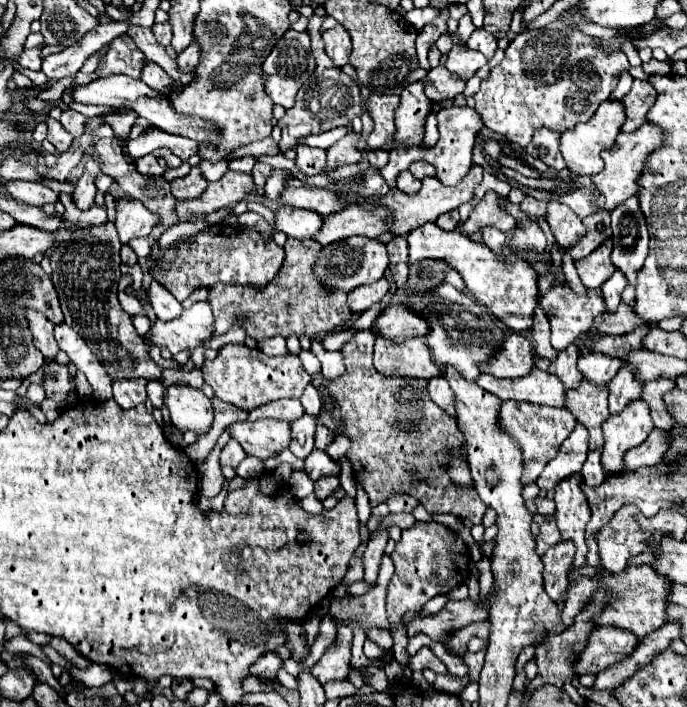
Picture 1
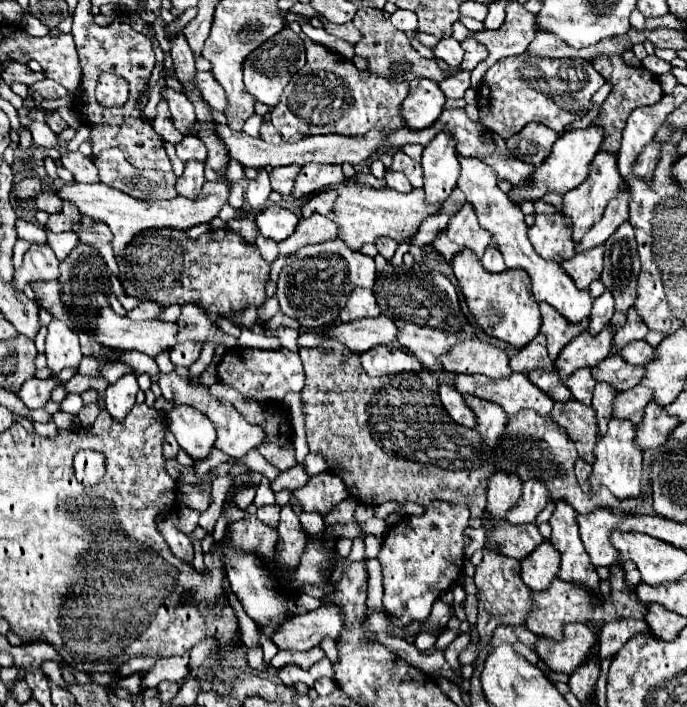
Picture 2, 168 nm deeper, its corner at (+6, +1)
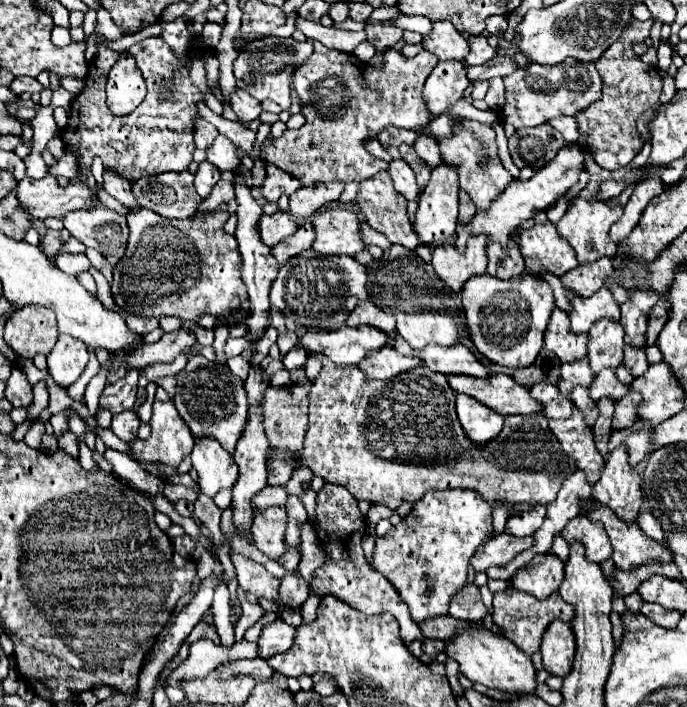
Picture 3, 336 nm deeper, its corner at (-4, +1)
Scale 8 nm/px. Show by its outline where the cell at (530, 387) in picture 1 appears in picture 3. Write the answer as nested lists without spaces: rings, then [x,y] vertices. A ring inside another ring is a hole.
[[[448,375],[446,379],[448,379],[448,385],[456,393],[464,393],[464,395],[476,399],[478,403],[490,407],[492,411],[500,413],[500,415],[528,415],[528,413],[542,411],[542,405],[530,397],[530,389],[518,385],[510,375],[490,375],[488,379],[476,379],[470,375]]]

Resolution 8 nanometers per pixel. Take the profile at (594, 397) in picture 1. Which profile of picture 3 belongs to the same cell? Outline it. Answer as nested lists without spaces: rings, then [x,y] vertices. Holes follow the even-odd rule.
[[[574,411],[570,419],[550,419],[548,427],[560,441],[562,449],[576,461],[578,469],[586,473],[586,483],[594,485],[600,479],[604,459],[596,451],[592,429],[586,427],[580,411]]]

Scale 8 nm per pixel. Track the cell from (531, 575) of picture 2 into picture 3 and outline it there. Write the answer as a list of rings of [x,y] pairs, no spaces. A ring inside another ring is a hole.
[[[544,553],[536,555],[532,563],[522,567],[512,577],[510,585],[518,591],[534,595],[536,599],[546,599],[548,595],[558,591],[562,581],[564,581],[564,563],[554,553]]]

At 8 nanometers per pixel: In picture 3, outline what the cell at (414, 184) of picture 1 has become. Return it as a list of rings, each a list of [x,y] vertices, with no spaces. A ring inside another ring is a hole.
[[[392,159],[388,165],[390,165],[388,173],[394,181],[394,189],[408,201],[418,199],[420,187],[416,185],[416,177],[414,177],[414,171],[410,169],[410,165],[404,159]]]

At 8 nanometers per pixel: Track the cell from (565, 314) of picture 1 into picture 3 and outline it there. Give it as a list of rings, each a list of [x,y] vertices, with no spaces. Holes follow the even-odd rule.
[[[554,309],[546,335],[544,335],[544,347],[552,351],[560,363],[572,363],[586,357],[586,345],[588,335],[578,335],[570,329],[570,319],[564,311]]]

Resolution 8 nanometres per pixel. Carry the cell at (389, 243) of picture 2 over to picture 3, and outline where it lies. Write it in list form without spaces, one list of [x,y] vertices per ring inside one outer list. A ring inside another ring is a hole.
[[[360,219],[360,221],[362,221],[362,225],[360,225],[360,237],[364,239],[366,245],[378,245],[380,249],[388,249],[390,247],[390,241],[384,235],[380,235],[378,231],[374,231],[364,219]]]

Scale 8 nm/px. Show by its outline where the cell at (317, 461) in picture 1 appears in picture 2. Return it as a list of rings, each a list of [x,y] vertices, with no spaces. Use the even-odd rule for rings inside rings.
[[[300,463],[300,465],[296,465],[296,467],[292,467],[292,469],[280,473],[280,475],[272,481],[270,487],[272,487],[272,491],[280,491],[280,489],[290,489],[290,491],[294,491],[294,489],[298,489],[298,487],[304,487],[306,481],[308,481],[308,473],[306,473],[304,463]]]

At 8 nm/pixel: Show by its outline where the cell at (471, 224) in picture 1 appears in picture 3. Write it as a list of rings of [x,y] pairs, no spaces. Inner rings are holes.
[[[474,235],[468,239],[466,251],[458,253],[452,245],[440,245],[432,251],[432,267],[436,275],[454,293],[460,293],[462,285],[474,277],[486,273],[486,247],[490,239],[486,235]]]

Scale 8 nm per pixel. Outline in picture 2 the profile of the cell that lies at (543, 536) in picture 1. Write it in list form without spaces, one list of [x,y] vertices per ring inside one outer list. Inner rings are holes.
[[[498,523],[496,531],[490,535],[494,539],[494,545],[504,553],[514,559],[526,559],[540,543],[546,539],[538,531],[534,523],[528,525],[512,525],[512,523]]]

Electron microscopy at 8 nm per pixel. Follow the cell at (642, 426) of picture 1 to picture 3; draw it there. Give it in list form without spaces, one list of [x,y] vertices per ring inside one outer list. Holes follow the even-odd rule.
[[[626,447],[610,453],[600,481],[592,487],[592,499],[610,507],[624,523],[632,523],[642,503],[640,475],[630,467]]]

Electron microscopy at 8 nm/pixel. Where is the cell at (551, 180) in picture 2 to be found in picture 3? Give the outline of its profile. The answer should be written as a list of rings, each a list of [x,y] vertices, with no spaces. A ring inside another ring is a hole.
[[[578,145],[572,147],[562,147],[556,157],[552,159],[552,163],[546,163],[546,167],[538,169],[536,175],[530,181],[512,181],[504,193],[500,195],[500,199],[492,201],[492,207],[488,207],[488,211],[476,211],[476,215],[472,217],[472,221],[468,223],[458,223],[458,231],[456,231],[456,239],[452,241],[452,245],[458,251],[464,251],[466,247],[466,239],[472,235],[486,235],[492,241],[506,245],[508,237],[512,237],[512,231],[518,231],[518,227],[522,225],[522,221],[532,219],[534,213],[538,211],[546,211],[548,207],[552,207],[558,197],[562,197],[580,177],[582,171],[586,171],[584,167],[584,151]]]

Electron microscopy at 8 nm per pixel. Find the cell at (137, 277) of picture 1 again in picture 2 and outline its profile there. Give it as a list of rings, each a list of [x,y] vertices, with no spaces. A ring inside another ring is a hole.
[[[216,181],[216,183],[204,183],[200,195],[196,199],[186,199],[186,197],[174,197],[168,201],[158,201],[158,203],[146,203],[140,199],[134,199],[118,189],[106,187],[104,183],[72,183],[72,185],[64,185],[58,191],[60,199],[68,199],[72,201],[80,213],[84,215],[92,215],[100,221],[104,221],[112,235],[114,235],[114,245],[112,251],[114,255],[122,255],[122,249],[126,249],[126,243],[130,243],[130,239],[134,239],[134,235],[138,235],[138,231],[148,231],[148,229],[162,229],[162,227],[172,227],[172,229],[186,229],[186,227],[194,227],[200,223],[210,223],[212,217],[218,215],[218,211],[222,209],[222,205],[228,201],[230,195],[230,187],[224,181]]]

